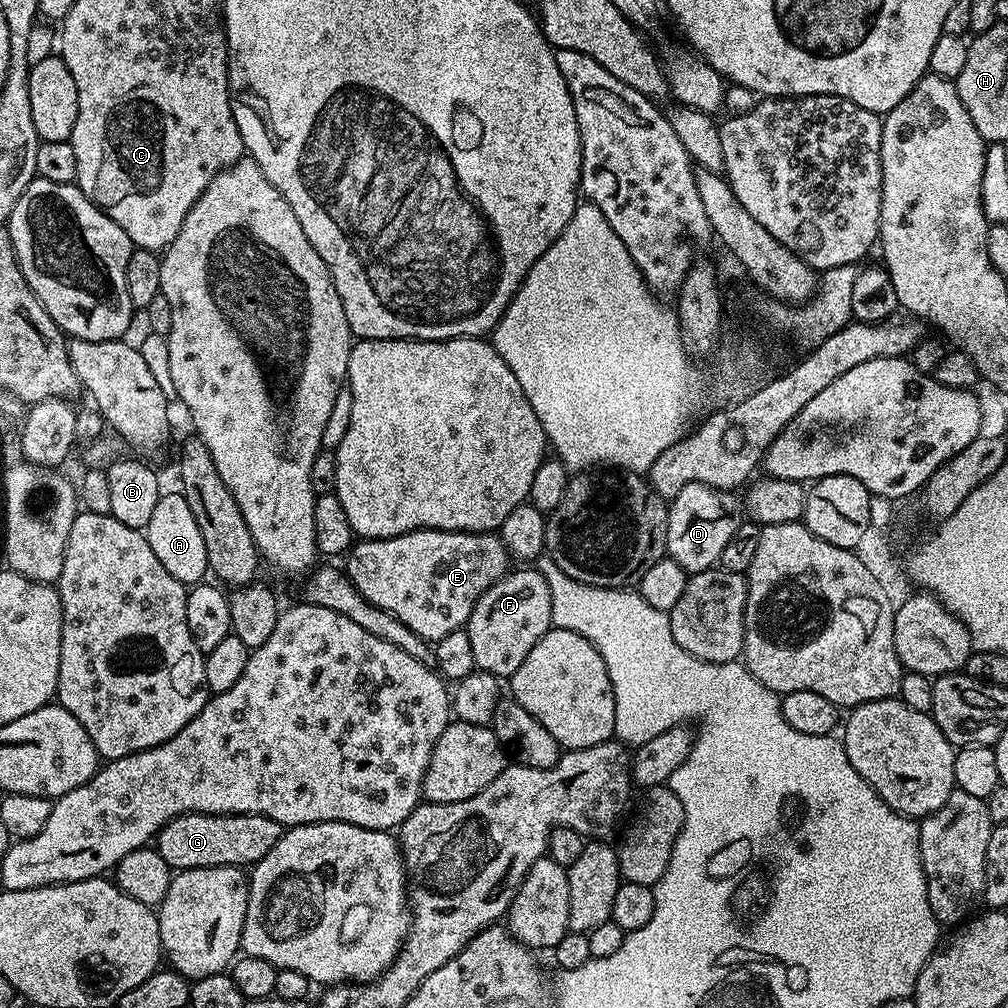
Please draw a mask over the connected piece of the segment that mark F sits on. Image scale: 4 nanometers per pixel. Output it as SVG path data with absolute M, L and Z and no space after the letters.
M535 567L521 568L524 568L521 572L509 571L480 595L466 625L477 669L497 678L511 678L514 670L522 666L522 658L526 658L526 654L530 654L530 650L534 650L536 643L553 627L550 586L546 578L542 578Z

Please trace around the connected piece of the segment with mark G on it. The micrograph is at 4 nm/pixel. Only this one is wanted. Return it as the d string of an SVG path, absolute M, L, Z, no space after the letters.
M185 812L164 825L154 837L154 847L173 870L217 868L218 866L255 866L274 850L274 842L286 831L285 825L258 814L234 812L230 816L212 816L208 812Z

